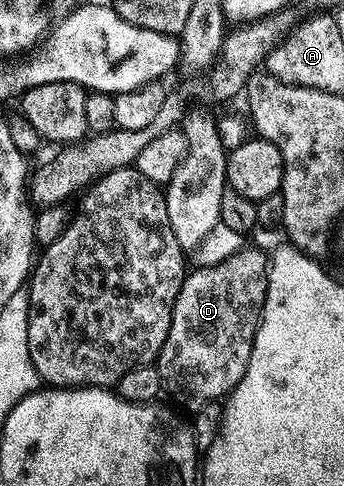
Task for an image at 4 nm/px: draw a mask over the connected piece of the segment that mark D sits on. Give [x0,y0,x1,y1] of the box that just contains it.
[154,248,270,406]

